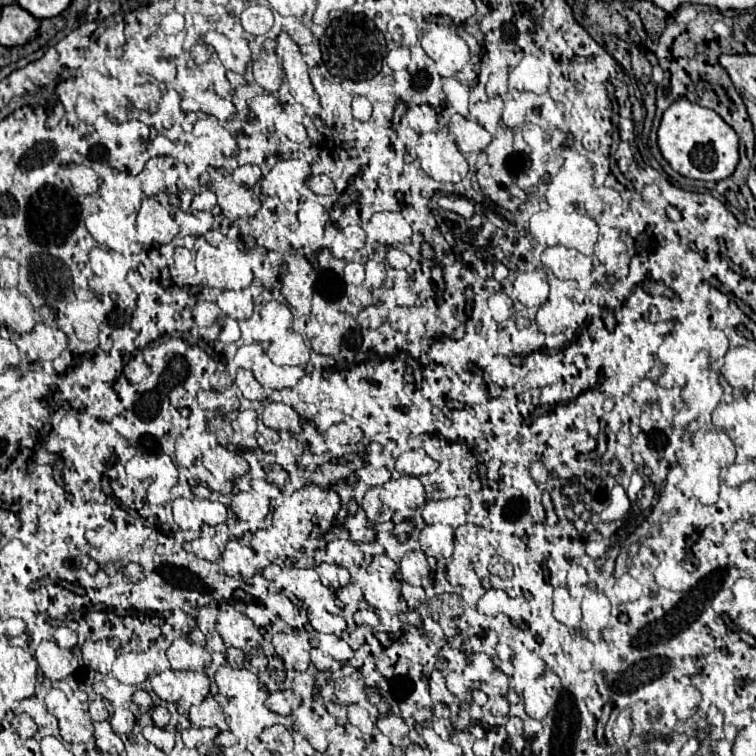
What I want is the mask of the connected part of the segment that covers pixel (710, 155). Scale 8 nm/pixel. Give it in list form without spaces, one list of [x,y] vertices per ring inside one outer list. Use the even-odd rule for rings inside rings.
[[[679,99],[667,107],[657,137],[665,161],[673,167],[673,171],[689,179],[721,181],[729,177],[739,163],[739,137],[733,127],[729,127],[713,109],[687,99]]]

